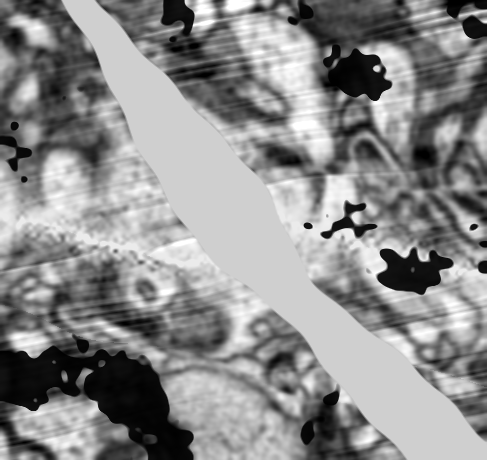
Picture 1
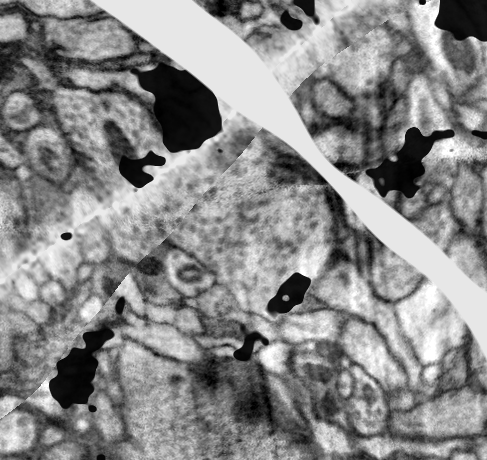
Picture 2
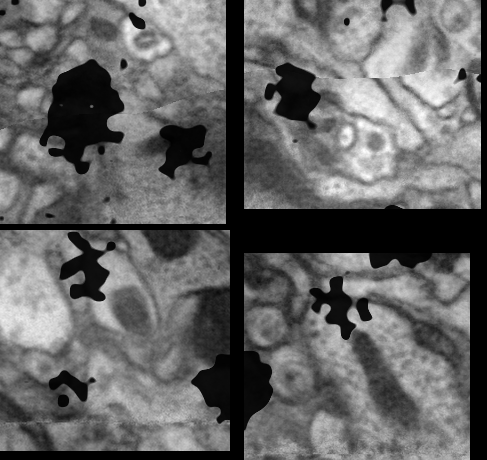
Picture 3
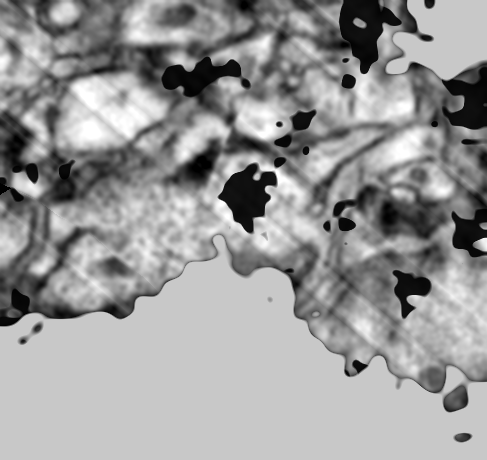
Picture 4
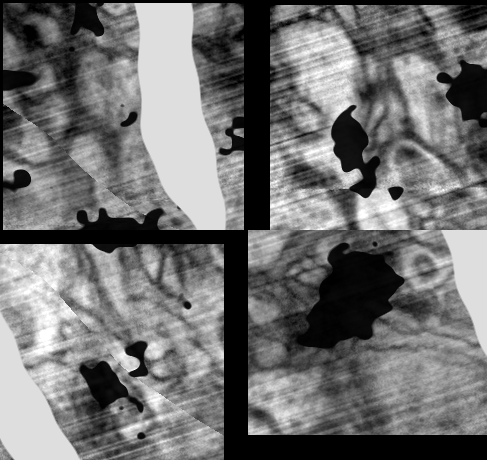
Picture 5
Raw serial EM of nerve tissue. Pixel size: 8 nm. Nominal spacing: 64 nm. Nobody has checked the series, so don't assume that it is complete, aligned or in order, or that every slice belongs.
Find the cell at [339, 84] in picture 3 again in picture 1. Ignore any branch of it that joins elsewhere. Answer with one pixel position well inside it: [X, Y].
[457, 385]

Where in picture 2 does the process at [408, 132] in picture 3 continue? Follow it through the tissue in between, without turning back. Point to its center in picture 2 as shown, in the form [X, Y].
[407, 401]

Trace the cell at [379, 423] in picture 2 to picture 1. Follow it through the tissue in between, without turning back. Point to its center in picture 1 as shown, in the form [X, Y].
[365, 435]

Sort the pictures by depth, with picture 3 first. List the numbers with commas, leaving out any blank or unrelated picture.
3, 2, 4, 5, 1

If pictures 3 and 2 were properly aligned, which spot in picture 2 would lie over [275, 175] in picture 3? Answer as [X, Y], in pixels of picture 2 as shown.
[277, 421]

